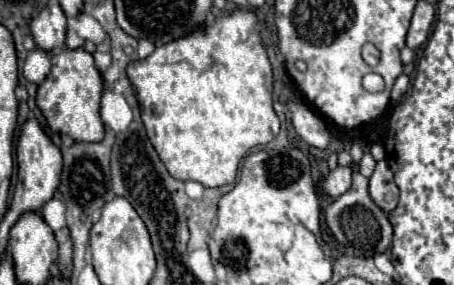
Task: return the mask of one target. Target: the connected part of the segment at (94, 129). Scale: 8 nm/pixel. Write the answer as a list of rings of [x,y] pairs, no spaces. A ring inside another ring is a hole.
[[[83,47],[63,49],[53,55],[53,67],[37,89],[37,105],[53,131],[67,131],[75,141],[101,141],[103,121],[99,117],[99,101],[103,93],[103,77],[95,67],[93,55]]]

